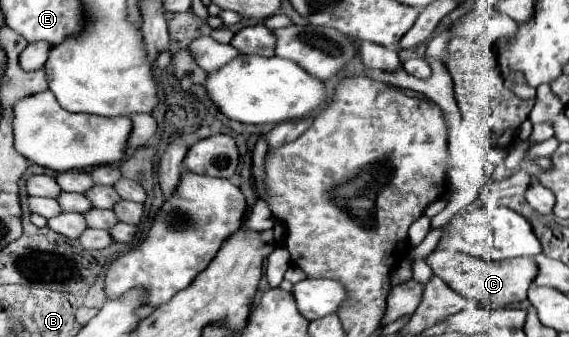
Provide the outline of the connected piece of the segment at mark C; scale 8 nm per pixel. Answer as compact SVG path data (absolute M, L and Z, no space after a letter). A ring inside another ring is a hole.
M434 250L426 258L428 264L432 266L432 272L440 276L454 292L462 294L464 298L478 300L482 306L488 306L488 308L502 308L508 304L524 302L528 288L534 286L534 280L538 276L538 264L534 258L486 262L482 258L442 258L442 256L462 256L462 252Z

